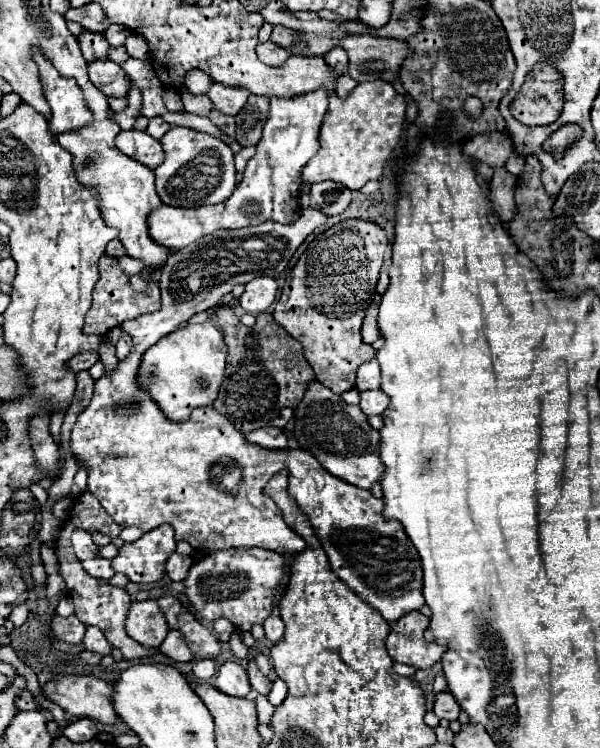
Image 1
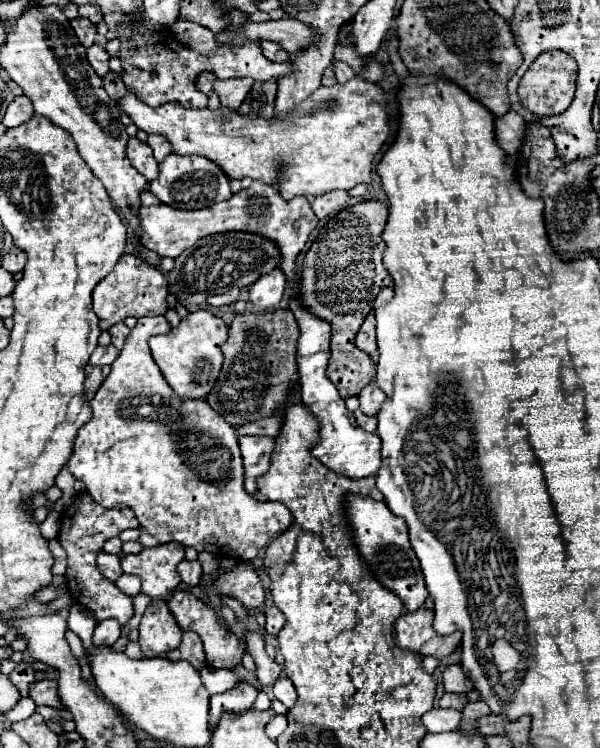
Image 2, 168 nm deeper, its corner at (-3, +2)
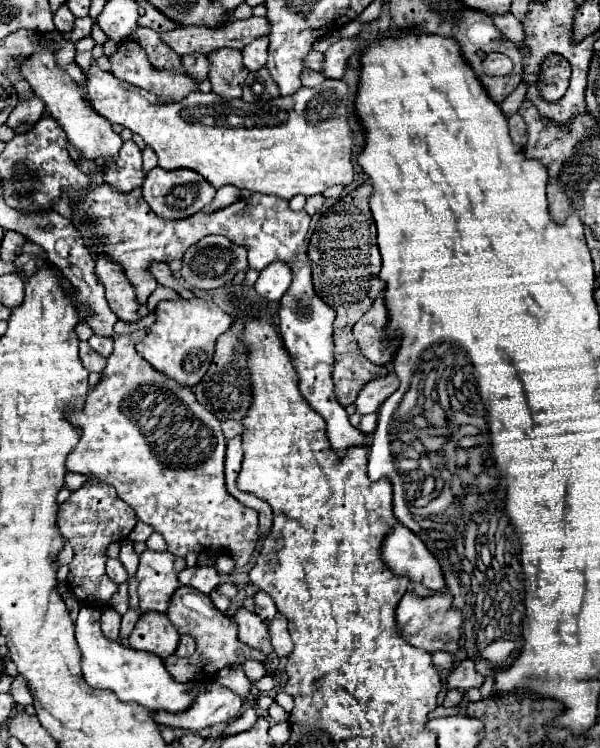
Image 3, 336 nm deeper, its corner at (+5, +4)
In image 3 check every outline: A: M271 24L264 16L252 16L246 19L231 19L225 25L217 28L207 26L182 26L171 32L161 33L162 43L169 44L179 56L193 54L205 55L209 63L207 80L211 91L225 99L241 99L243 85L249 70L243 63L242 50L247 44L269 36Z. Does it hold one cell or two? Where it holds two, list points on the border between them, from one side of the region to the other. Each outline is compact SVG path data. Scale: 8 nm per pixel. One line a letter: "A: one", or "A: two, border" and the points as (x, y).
A: two, border (241, 51), (237, 48), (221, 47), (205, 55)

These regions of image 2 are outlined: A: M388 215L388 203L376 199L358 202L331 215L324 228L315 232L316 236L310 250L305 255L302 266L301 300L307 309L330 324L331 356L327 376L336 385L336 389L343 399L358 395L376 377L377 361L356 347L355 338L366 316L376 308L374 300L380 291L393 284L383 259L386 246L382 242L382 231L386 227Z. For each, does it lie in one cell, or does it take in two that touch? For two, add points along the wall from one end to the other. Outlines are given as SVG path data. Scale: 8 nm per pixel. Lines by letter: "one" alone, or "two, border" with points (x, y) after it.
A: one

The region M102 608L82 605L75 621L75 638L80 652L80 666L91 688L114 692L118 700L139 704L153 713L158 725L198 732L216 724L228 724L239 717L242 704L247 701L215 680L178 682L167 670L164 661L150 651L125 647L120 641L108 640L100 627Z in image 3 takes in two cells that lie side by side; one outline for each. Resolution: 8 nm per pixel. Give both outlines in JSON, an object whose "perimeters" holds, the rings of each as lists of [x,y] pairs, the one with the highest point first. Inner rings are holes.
{"perimeters":[[[[82,605],[75,621],[75,638],[80,652],[80,666],[91,688],[114,692],[118,700],[139,704],[150,713],[159,711],[182,714],[190,709],[199,694],[199,682],[178,682],[167,670],[164,661],[150,651],[125,647],[120,641],[108,640],[100,627],[102,608]]],[[[215,680],[199,683],[199,694],[190,709],[182,714],[169,714],[159,711],[153,713],[158,725],[183,728],[187,732],[198,732],[216,724],[228,724],[239,717],[242,704],[247,701],[231,692],[229,688]]]]}

